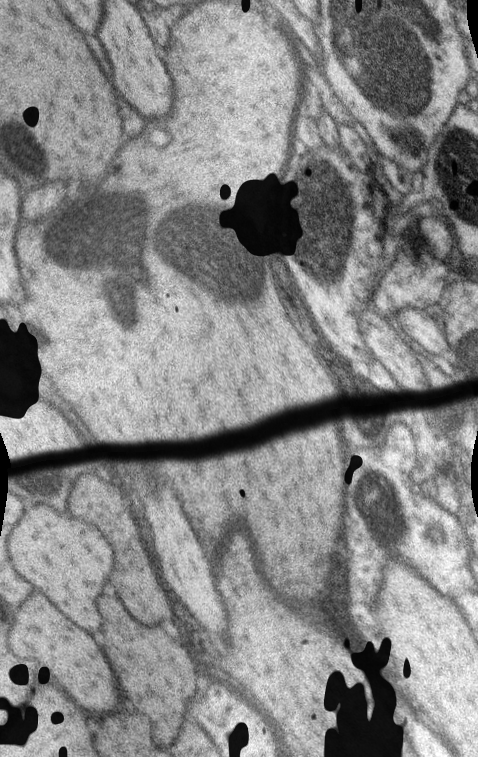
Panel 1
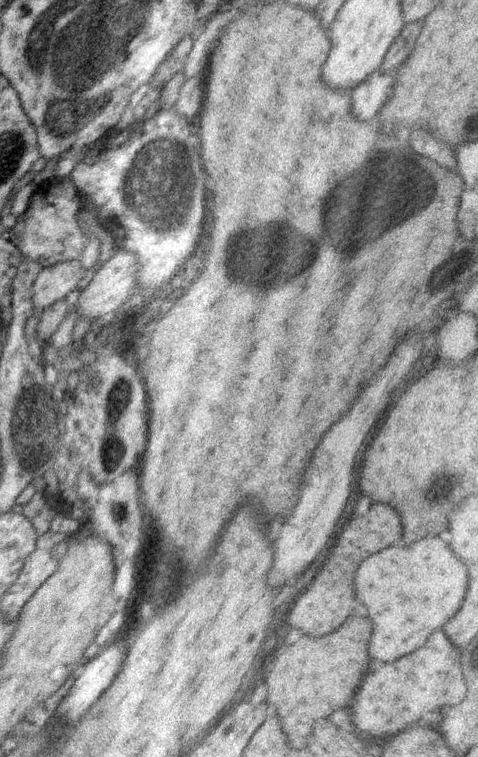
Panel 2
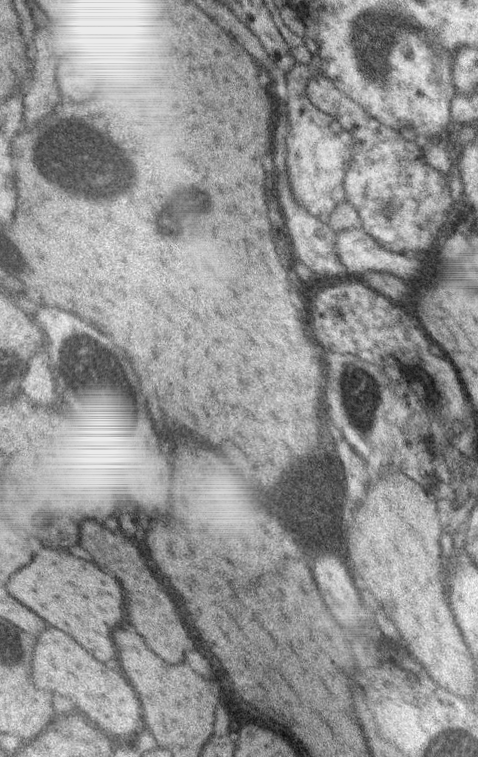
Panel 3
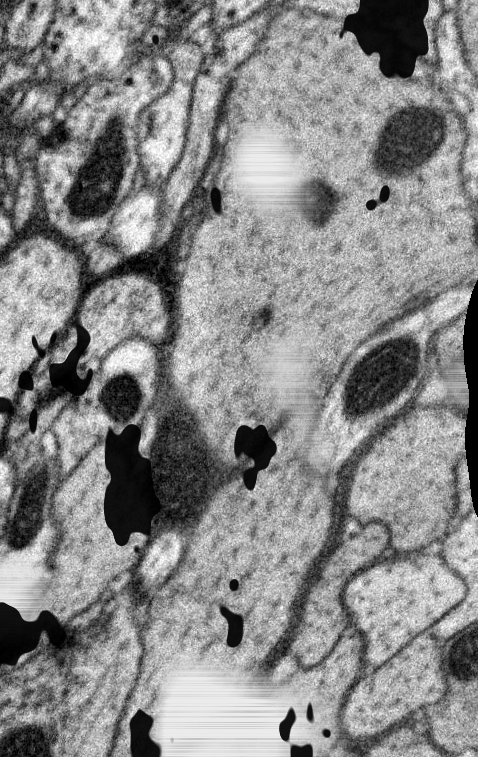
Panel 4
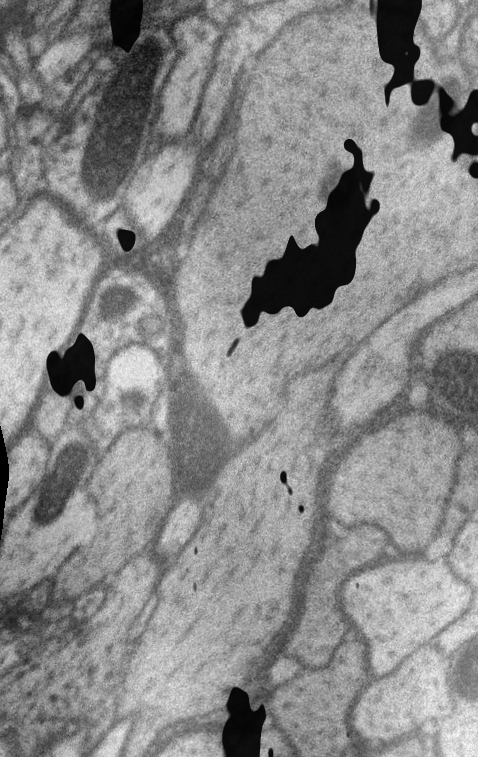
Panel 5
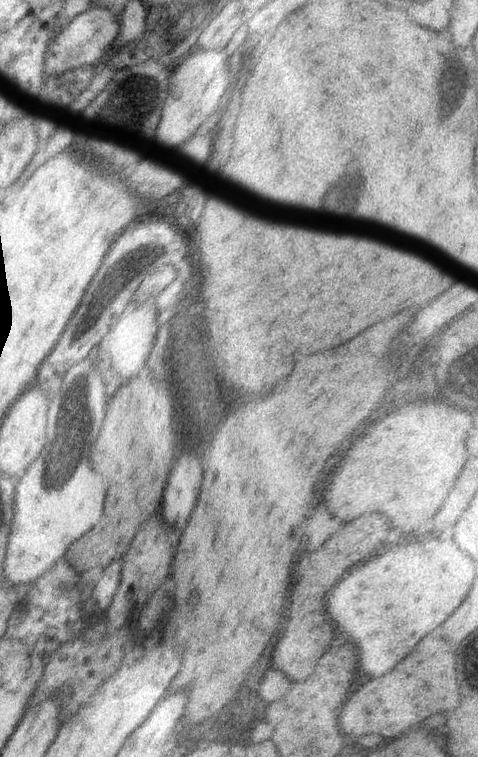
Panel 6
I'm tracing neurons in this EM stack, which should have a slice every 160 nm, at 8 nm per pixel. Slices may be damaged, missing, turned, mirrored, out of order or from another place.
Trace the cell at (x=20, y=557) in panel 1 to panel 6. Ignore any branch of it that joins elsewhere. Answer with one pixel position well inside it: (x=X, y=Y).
(x=390, y=603)

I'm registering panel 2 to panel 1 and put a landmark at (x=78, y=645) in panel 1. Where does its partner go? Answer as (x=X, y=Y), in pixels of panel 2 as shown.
(x=402, y=673)

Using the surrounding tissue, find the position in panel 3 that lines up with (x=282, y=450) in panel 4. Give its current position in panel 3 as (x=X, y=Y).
(x=186, y=447)

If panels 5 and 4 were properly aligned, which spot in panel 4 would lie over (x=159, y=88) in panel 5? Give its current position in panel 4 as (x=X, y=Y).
(x=158, y=94)

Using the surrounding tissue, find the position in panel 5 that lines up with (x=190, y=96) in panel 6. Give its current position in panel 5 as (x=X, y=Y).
(x=203, y=48)

